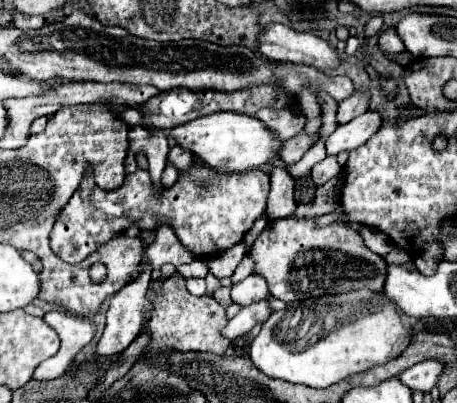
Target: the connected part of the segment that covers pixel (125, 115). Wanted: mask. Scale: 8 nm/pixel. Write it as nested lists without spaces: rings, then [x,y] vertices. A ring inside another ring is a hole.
[[[133,107],[126,108],[119,117],[128,125],[141,125],[142,122],[142,114]]]

